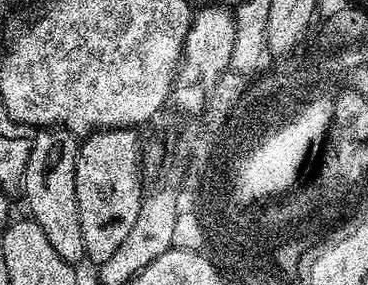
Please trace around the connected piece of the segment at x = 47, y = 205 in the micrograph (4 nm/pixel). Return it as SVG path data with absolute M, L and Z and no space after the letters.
M44 128L32 138L30 160L26 164L22 195L31 217L46 232L46 240L62 260L73 264L85 261L82 244L82 224L78 220L78 184L76 183L76 155L78 139L68 130Z

